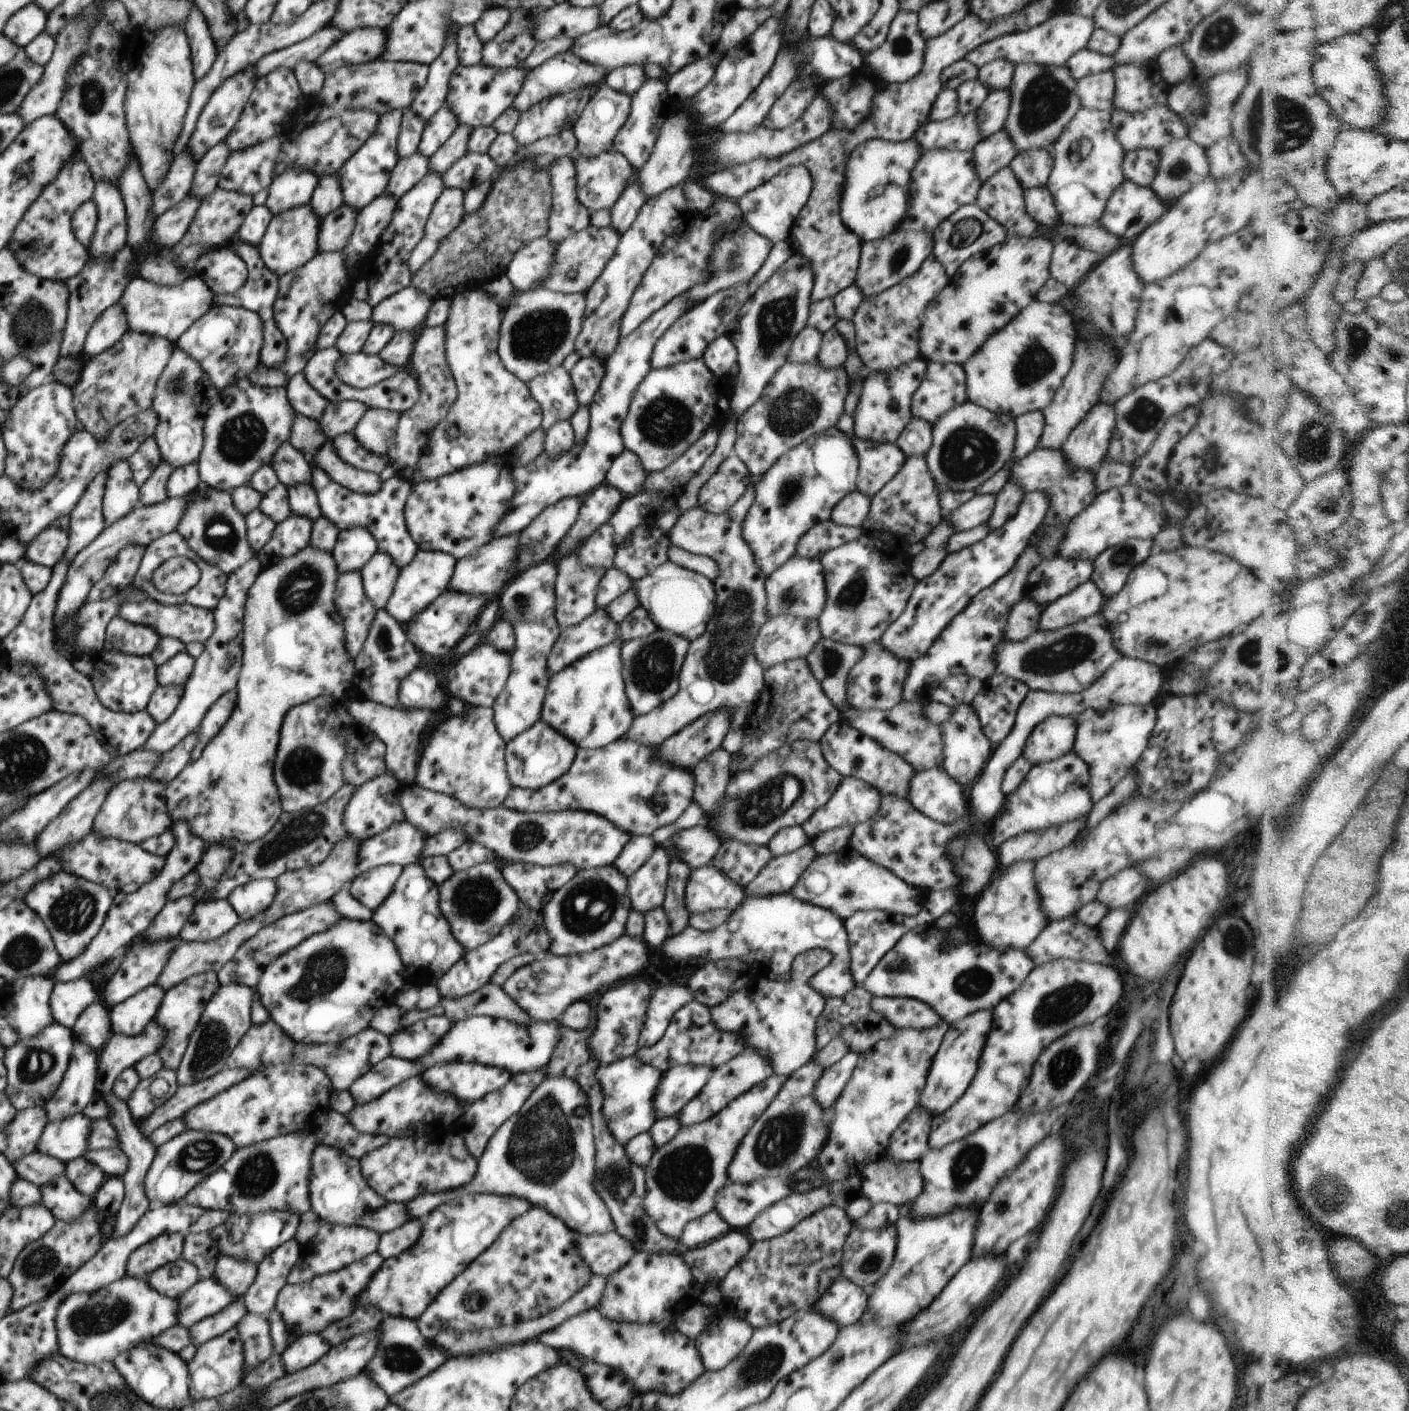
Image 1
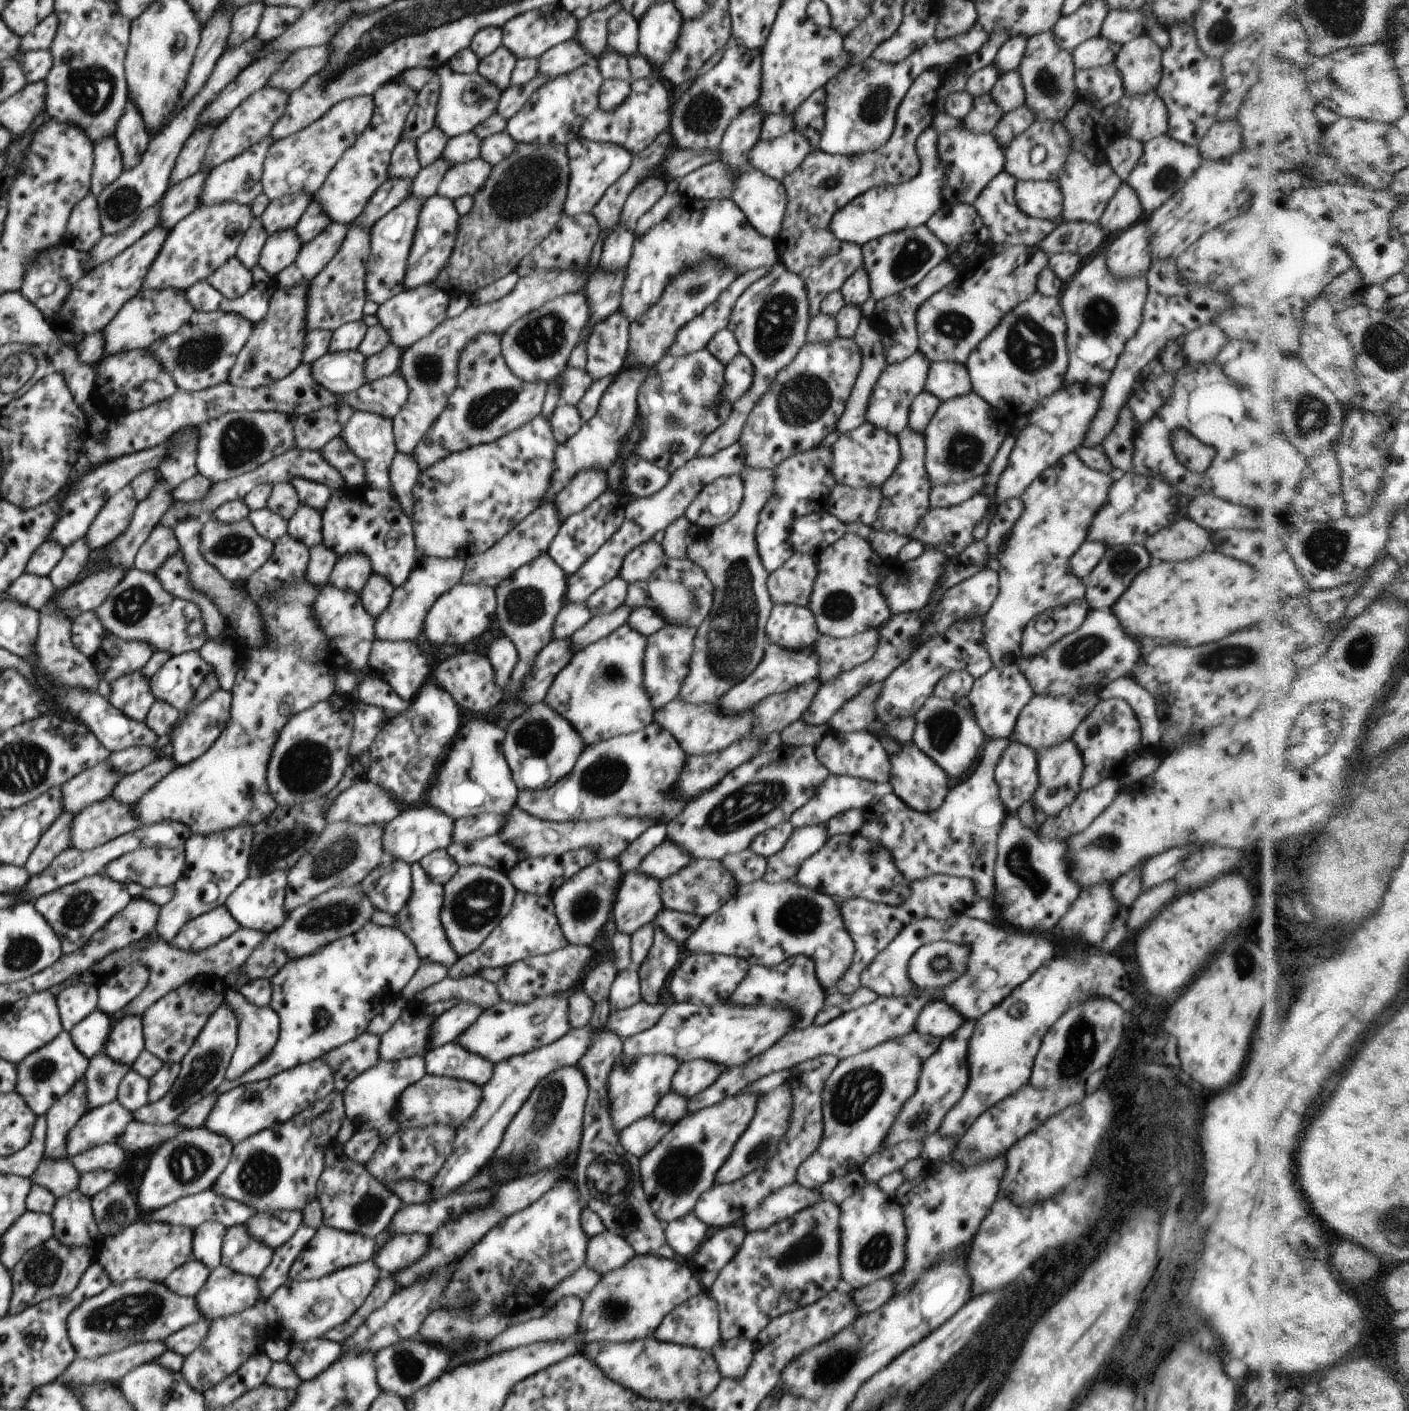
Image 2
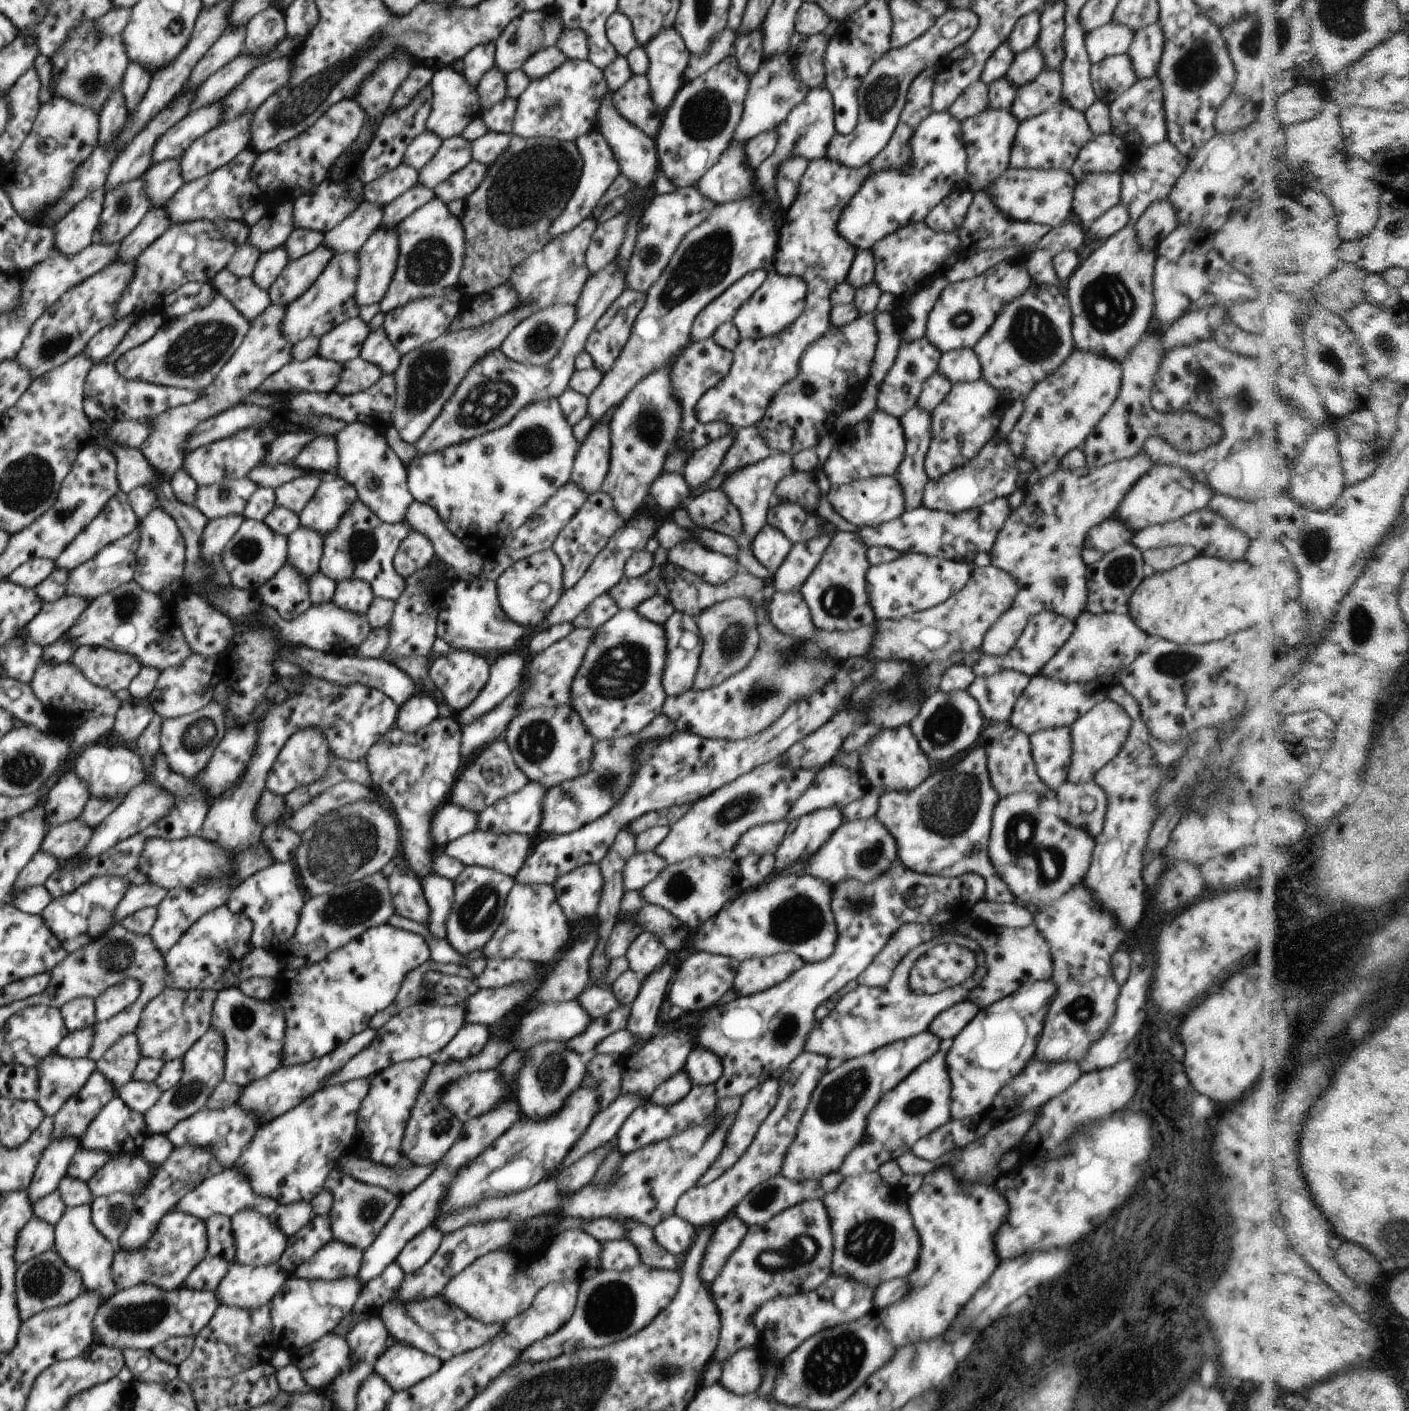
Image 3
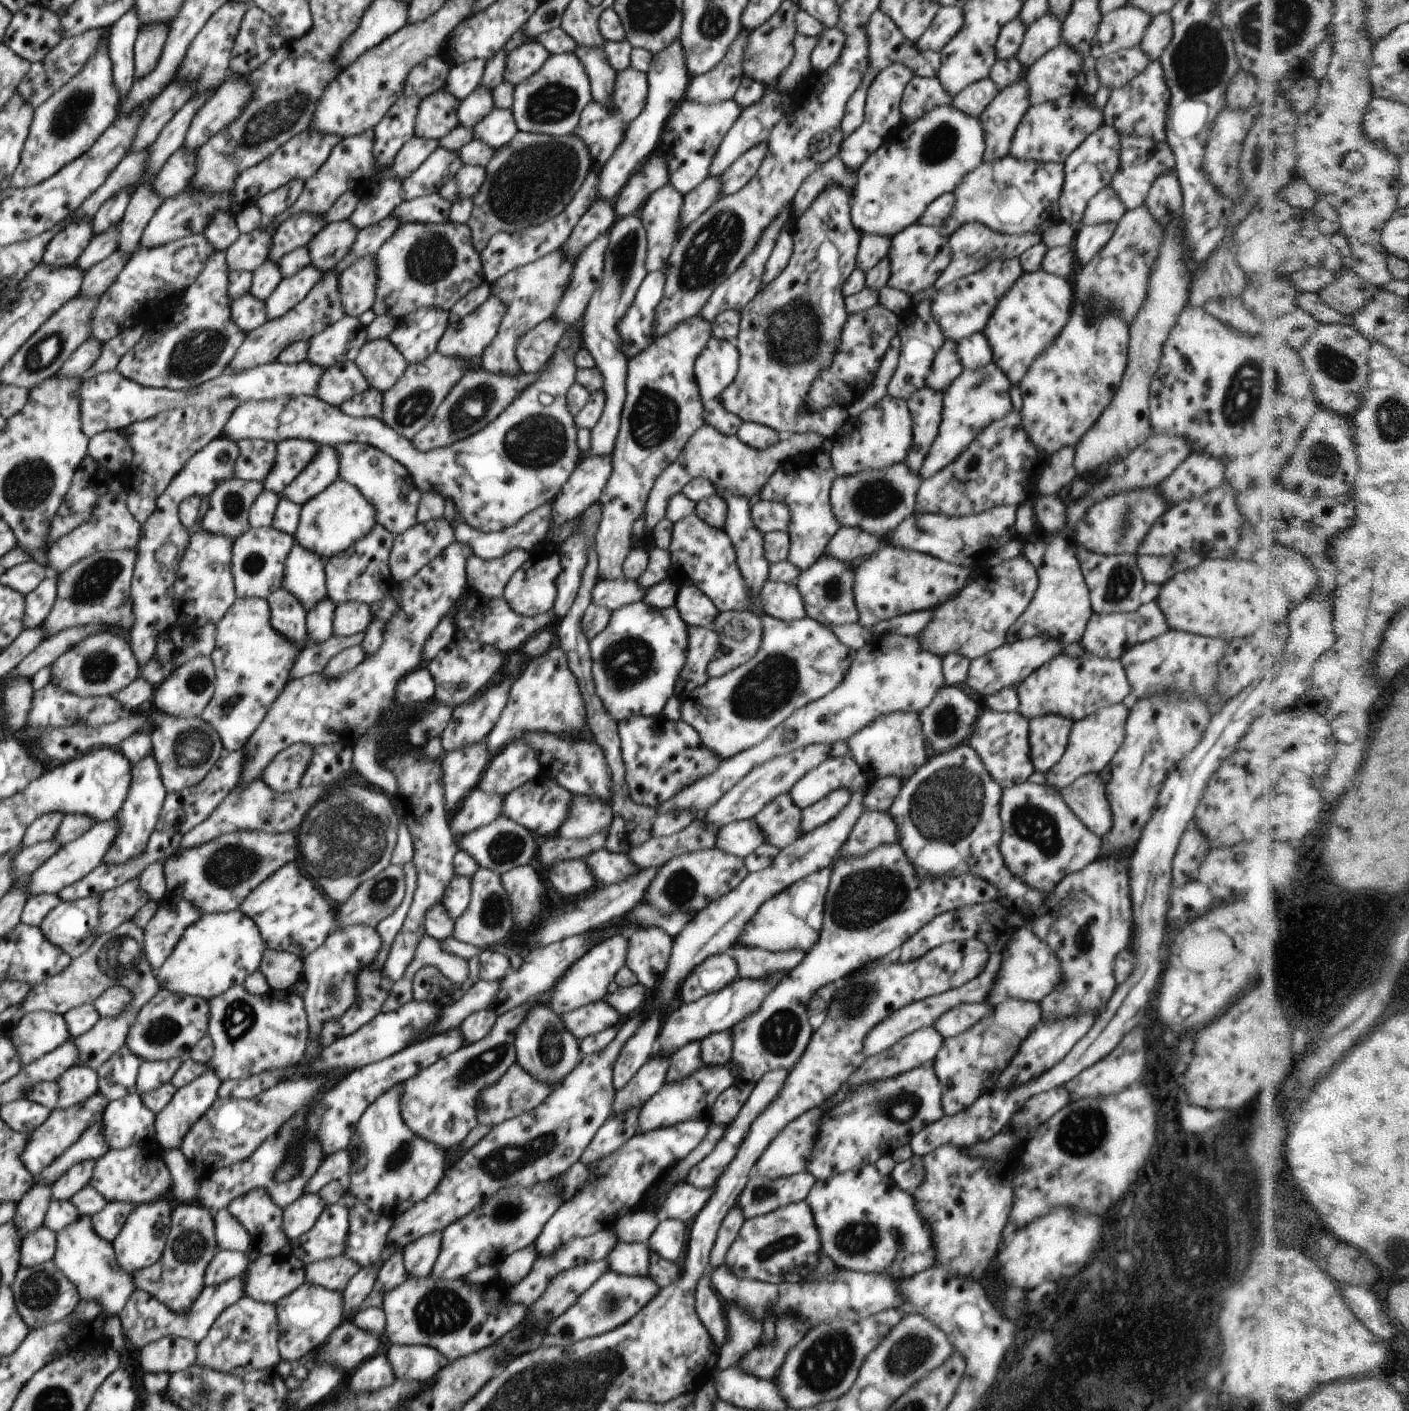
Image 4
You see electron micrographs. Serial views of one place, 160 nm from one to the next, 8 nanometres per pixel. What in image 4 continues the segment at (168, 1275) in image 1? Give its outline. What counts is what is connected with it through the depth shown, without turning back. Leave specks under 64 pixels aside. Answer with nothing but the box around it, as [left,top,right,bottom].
[204,1251,249,1287]

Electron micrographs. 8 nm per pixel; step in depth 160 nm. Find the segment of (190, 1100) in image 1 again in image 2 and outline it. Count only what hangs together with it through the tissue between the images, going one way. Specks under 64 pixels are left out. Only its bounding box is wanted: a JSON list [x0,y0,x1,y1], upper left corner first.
[213,920,422,1095]

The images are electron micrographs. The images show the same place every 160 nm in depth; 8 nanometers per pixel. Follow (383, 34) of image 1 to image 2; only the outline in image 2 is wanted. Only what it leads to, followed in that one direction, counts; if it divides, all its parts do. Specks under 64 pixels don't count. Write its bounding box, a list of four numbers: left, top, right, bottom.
[266,43,333,93]

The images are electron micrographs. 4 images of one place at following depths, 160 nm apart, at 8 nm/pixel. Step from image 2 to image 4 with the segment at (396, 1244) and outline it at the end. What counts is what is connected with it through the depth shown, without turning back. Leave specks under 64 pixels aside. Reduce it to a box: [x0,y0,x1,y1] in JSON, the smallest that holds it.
[401,1232,443,1277]

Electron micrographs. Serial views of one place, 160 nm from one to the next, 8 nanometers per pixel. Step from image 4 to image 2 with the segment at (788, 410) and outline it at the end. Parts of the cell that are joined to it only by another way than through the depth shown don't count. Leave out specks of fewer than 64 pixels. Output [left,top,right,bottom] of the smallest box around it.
[721,67,941,406]

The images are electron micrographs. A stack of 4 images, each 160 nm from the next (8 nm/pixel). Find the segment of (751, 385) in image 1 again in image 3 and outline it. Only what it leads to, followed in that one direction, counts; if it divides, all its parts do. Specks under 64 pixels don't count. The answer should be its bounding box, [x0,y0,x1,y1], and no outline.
[683,270,807,490]

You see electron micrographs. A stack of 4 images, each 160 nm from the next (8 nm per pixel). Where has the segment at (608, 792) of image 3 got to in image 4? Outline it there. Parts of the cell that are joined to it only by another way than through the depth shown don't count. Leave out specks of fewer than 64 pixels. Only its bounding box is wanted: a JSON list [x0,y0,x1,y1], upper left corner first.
[558,795,613,838]

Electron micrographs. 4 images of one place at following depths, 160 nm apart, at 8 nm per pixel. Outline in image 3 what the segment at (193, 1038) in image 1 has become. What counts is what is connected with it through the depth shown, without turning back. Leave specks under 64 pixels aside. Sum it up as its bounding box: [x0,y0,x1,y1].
[143,1027,226,1135]

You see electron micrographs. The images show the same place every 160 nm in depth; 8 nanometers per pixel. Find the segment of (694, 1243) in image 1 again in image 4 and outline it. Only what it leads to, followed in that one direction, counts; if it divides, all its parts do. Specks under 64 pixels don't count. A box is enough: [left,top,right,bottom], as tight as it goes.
[647,1217,686,1262]

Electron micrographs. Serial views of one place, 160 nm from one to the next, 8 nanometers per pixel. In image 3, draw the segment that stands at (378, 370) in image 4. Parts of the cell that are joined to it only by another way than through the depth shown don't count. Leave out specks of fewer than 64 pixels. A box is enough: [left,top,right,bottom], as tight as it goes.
[359,327,402,376]

